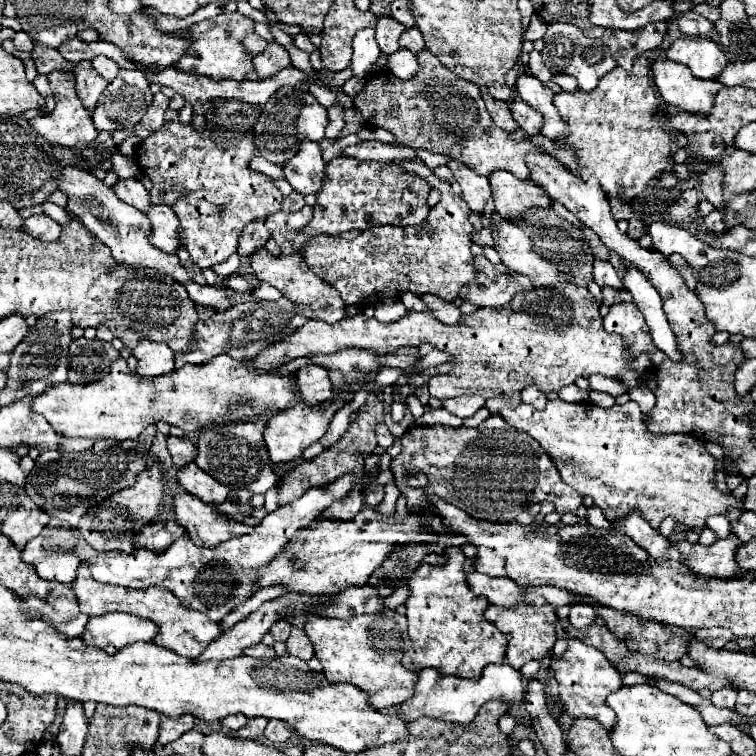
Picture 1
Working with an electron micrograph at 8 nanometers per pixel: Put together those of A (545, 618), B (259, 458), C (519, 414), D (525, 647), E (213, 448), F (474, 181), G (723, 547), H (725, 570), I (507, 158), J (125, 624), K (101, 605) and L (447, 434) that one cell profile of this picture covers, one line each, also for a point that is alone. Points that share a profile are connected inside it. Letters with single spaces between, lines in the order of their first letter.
A D
B E
C
F
G H
I
J
K
L

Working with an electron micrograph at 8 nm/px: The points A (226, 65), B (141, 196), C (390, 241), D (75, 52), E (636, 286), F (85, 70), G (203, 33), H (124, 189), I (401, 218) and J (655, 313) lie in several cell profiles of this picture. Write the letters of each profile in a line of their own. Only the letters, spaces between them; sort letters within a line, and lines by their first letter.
A G
B H
C
D
E J
F
I

